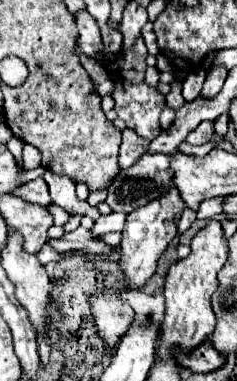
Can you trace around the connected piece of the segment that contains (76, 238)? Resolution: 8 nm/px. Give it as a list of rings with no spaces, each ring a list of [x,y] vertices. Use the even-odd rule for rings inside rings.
[[[79,226],[75,232],[65,232],[63,238],[47,240],[47,244],[59,254],[67,252],[71,248],[79,248],[79,250],[85,250],[87,254],[97,254],[97,256],[107,256],[109,252],[113,252],[113,246],[107,246],[107,244],[95,240],[91,236],[91,232],[83,226]]]

